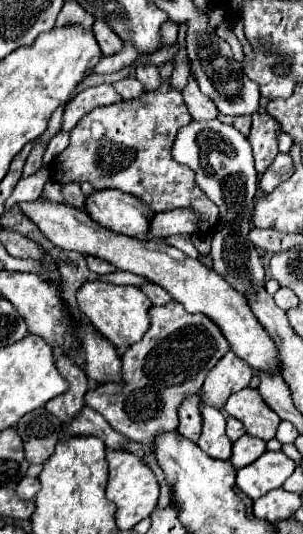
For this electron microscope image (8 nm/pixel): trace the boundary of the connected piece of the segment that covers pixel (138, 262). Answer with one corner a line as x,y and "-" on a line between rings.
36,199
36,201
24,201
18,203
22,213
38,225
38,229
60,249
78,251
82,255
96,255
108,263
112,263
120,271
128,271
134,275
142,275
148,281
164,287
174,301
182,303
188,313
202,313
208,319
212,319
226,341
230,343
230,349
242,357
254,371
266,371
268,375
282,373
282,365
278,361
278,347
274,345
274,339
264,331
264,327
254,317
252,309
248,307
242,293
238,293
228,281
222,279
216,271
202,265
198,259
186,257
176,247
170,247
166,243
156,243
148,239
136,239
128,235
118,235
90,219
90,215
82,209
76,209
66,203
54,203
50,199

